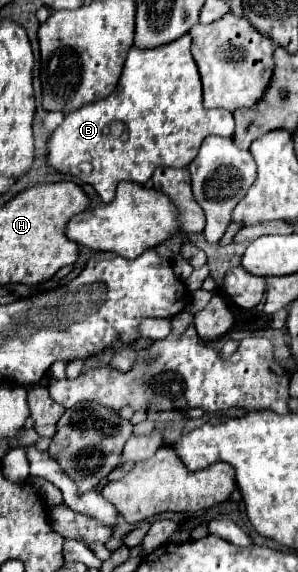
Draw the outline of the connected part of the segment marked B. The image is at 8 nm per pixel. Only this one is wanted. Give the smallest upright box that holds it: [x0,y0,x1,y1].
[47,34,235,204]

